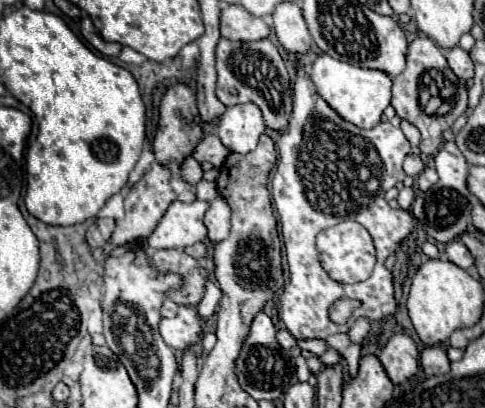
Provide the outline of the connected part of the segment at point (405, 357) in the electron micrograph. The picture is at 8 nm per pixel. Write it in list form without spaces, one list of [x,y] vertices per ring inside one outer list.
[[[396,333],[386,341],[378,359],[392,383],[404,383],[406,379],[416,375],[420,353],[410,335]]]

